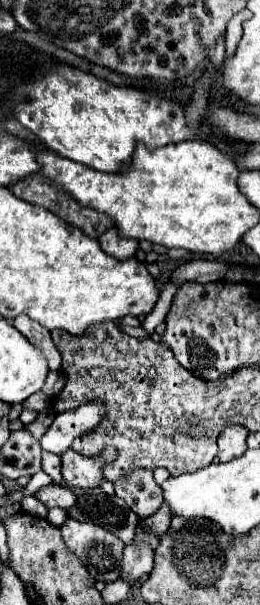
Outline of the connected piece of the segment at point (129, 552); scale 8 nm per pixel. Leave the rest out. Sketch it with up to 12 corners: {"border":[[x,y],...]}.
{"border":[[137,536],[123,548],[123,578],[153,570],[153,548]]}

